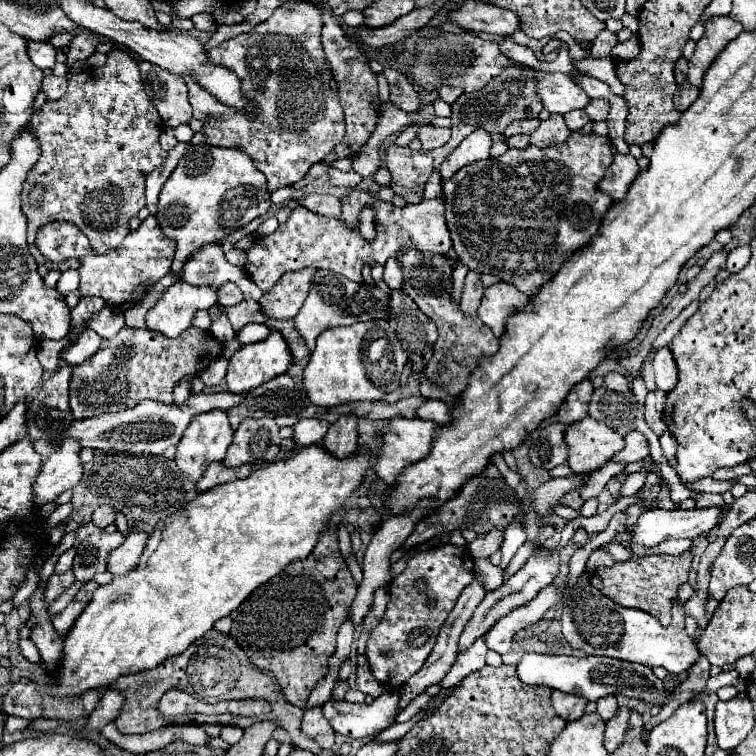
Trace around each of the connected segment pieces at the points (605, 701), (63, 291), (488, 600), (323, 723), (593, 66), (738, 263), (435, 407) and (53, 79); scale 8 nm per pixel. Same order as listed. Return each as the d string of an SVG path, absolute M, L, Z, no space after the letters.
M603 696L603 698L599 698L597 700L597 712L599 712L599 716L603 718L603 720L609 720L615 712L617 712L617 700L615 700L615 696Z
M67 270L67 272L61 274L55 290L57 290L59 298L65 298L69 292L77 290L77 286L79 286L79 272L77 270Z
M545 548L541 554L533 554L533 556L525 562L525 566L523 566L517 574L513 574L507 582L503 582L497 590L487 592L485 598L481 600L481 604L475 608L473 616L469 618L467 626L463 628L463 634L461 634L461 638L459 638L459 654L465 652L475 640L479 640L481 636L485 636L485 632L491 630L491 626L493 626L495 622L499 622L499 618L507 616L511 610L519 608L519 606L523 606L525 602L529 602L531 598L535 598L535 594L537 594L541 588L545 588L547 584L551 584L551 582L555 580L557 572L559 572L559 556L551 556L549 550Z
M311 708L305 712L301 730L303 734L307 734L307 738L313 738L323 750L331 750L335 744L335 732L331 730L325 716L321 714L321 708Z
M583 58L583 60L571 60L571 64L580 71L585 69L589 76L605 82L609 86L609 90L613 90L613 94L623 94L623 84L619 82L619 78L615 74L611 58L601 58L601 60Z
M737 246L737 248L729 250L725 268L727 268L731 274L735 274L735 272L739 272L739 270L745 268L745 264L749 262L749 256L751 256L751 248L749 248L749 246Z
M431 400L431 402L425 402L423 406L419 406L417 410L417 416L423 418L423 420L433 420L433 422L439 422L439 424L449 424L451 422L451 408L441 402L441 400Z
M45 76L43 78L43 92L47 94L47 100L55 100L55 98L61 98L61 94L65 94L67 90L67 80L65 76Z

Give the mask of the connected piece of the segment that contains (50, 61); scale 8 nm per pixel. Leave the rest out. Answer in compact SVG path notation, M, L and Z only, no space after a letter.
M29 42L27 46L33 64L41 70L51 70L57 64L55 48L49 42Z

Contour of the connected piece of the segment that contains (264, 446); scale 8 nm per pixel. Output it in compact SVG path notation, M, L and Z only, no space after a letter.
M245 420L235 430L223 464L241 466L245 462L273 462L279 452L279 442L281 436L275 420Z

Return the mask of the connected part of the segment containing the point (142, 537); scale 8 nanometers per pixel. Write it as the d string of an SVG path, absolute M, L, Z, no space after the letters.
M131 532L131 534L127 534L125 542L117 550L111 552L111 556L107 560L107 570L111 574L115 574L115 576L131 572L139 564L139 558L141 558L141 554L145 550L147 538L149 538L147 532Z

